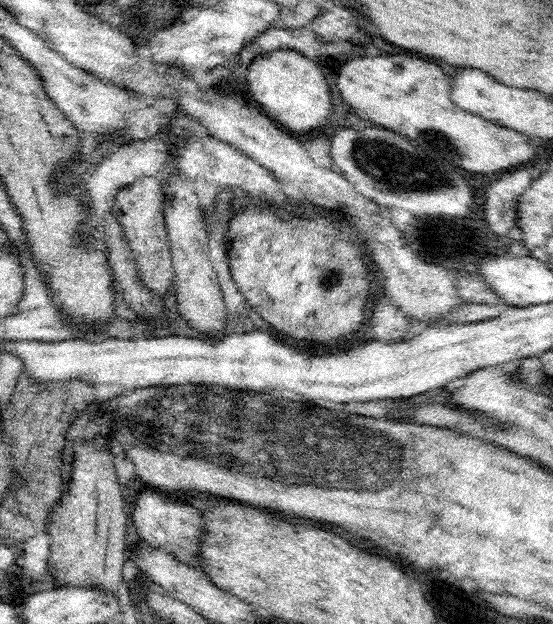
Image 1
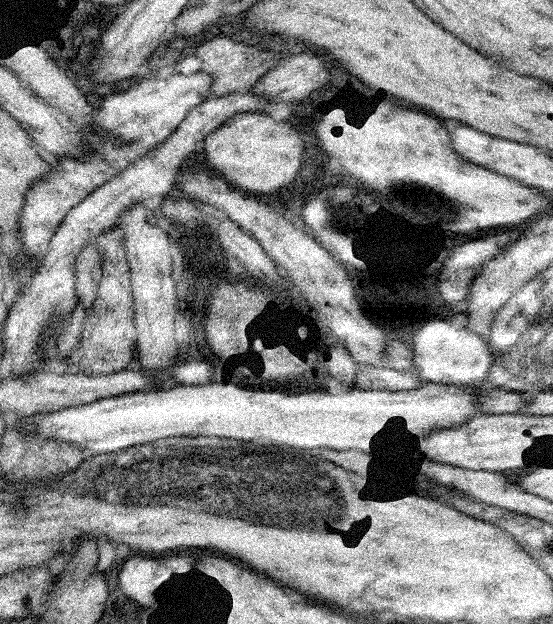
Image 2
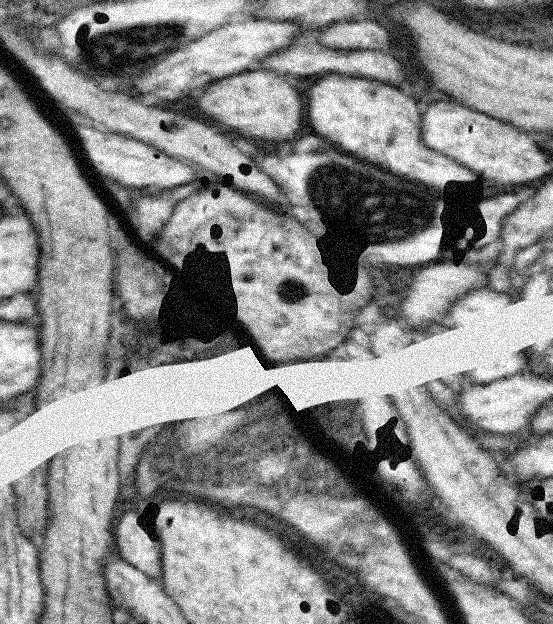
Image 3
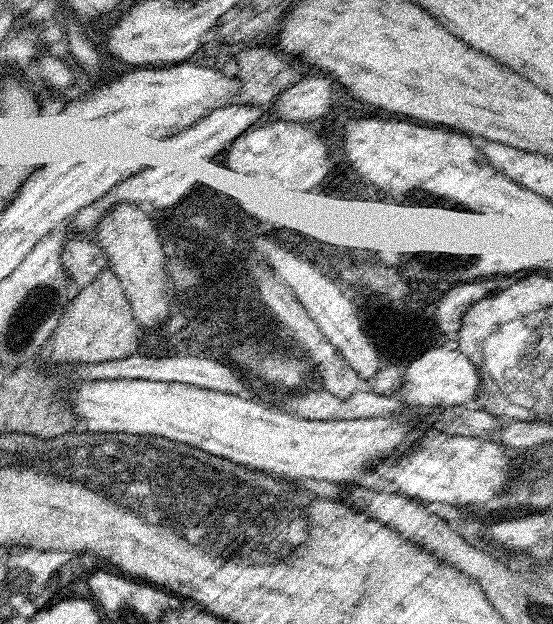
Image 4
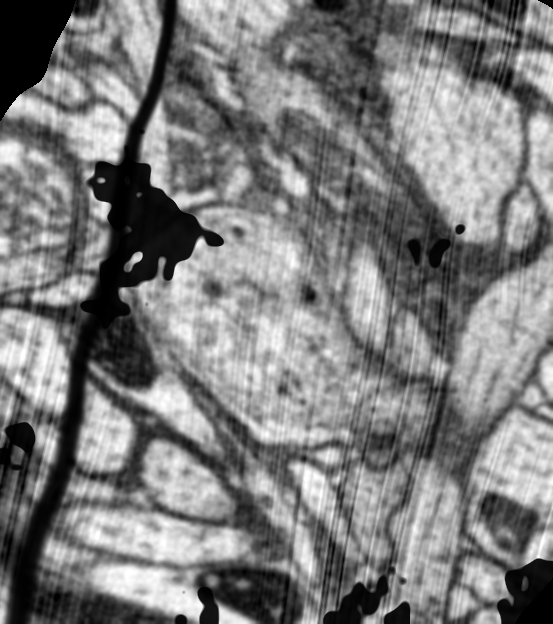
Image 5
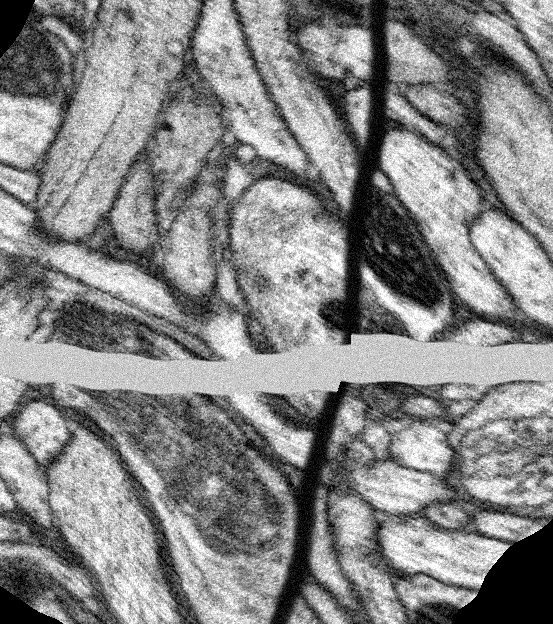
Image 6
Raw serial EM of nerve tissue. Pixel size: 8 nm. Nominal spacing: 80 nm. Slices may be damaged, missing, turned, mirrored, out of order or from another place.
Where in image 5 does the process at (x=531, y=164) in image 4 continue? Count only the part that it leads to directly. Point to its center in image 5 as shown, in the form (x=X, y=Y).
(x=24, y=342)

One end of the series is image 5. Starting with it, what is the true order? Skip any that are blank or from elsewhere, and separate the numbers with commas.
5, 3, 6, 1, 2, 4

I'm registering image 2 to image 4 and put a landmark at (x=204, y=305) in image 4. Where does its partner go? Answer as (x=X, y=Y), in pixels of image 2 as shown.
(x=204, y=295)

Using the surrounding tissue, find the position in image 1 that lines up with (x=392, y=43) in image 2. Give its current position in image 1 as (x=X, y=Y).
(x=399, y=0)

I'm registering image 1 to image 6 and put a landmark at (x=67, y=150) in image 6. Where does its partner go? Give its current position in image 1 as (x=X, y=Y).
(x=52, y=280)

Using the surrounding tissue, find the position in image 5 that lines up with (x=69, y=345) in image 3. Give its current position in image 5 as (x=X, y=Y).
(x=498, y=355)

